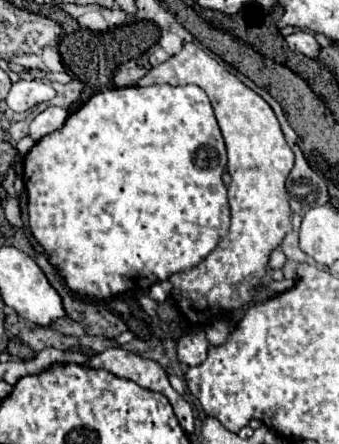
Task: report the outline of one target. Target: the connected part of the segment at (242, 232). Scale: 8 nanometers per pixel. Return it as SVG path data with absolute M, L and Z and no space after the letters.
M185 43L179 55L153 67L137 85L197 85L201 87L215 109L217 123L221 127L227 145L227 169L231 173L229 205L231 205L231 229L229 235L219 241L211 255L191 271L173 273L169 283L173 285L173 297L179 311L191 325L205 325L209 319L241 309L253 301L257 287L261 285L269 255L277 249L285 235L291 231L291 209L285 181L293 169L293 151L289 149L279 121L267 101L243 85L221 63L209 57L195 43Z

